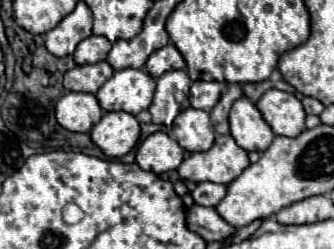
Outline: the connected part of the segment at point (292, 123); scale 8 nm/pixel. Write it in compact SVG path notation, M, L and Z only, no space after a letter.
M267 90L257 108L261 110L265 122L279 136L299 136L305 130L305 110L295 94L281 90Z

